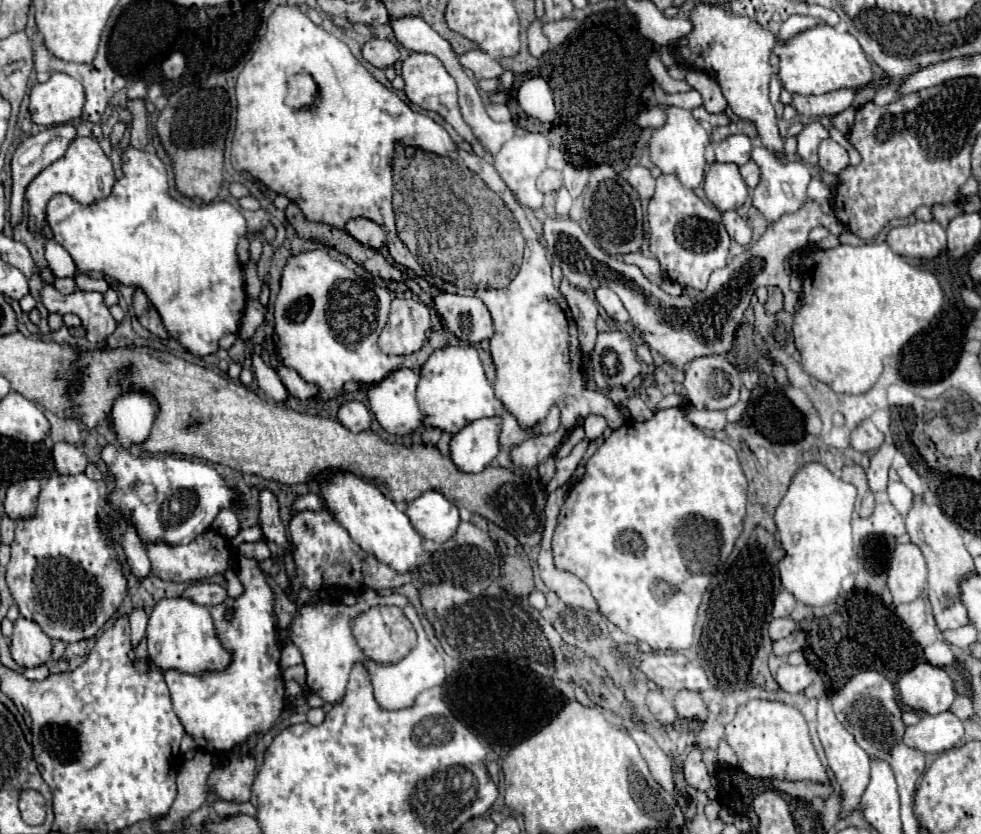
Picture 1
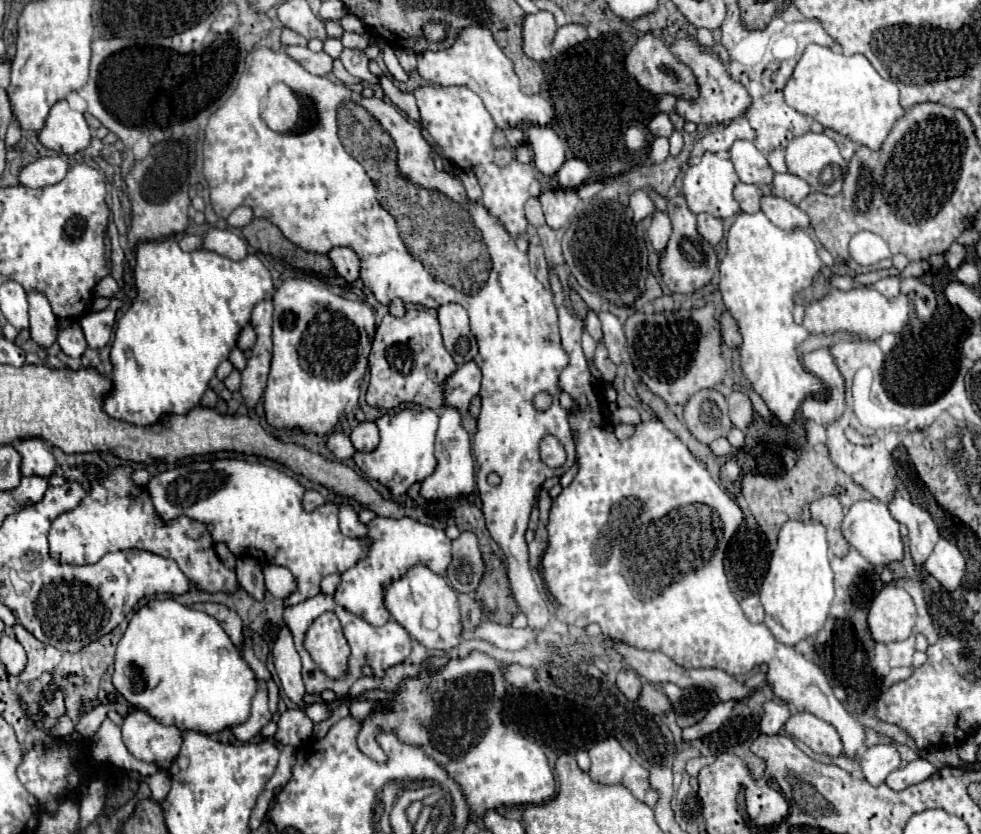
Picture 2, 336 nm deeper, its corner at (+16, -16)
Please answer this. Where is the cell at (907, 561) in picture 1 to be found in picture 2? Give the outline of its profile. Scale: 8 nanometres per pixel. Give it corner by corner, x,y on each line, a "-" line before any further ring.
894,584
884,586
882,592
874,598
868,614
872,638
882,644
906,640
912,634
914,624
916,624
916,606
910,594

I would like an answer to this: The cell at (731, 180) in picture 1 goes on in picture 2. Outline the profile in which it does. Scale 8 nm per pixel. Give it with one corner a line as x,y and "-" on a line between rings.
704,152
702,158
686,170
682,192
684,192
684,198
688,202
688,208
694,214
706,212
706,214
712,214
712,216
724,220
724,218
732,218
740,212
740,206
736,204
736,200
732,196
732,190
738,182
740,182
740,178
734,172
730,158
720,158
714,152

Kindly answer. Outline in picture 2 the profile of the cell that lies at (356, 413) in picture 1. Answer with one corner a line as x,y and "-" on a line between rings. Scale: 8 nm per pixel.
362,422
358,424
352,434
350,434
350,440
354,444
354,448
358,452
370,452
378,446
380,442
380,434
378,434
378,426
374,422

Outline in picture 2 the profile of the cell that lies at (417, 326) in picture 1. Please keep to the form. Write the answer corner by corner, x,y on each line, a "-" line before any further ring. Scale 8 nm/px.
408,308
402,318
392,314
380,322
370,352
370,384
366,402
374,408
392,410
400,404
420,404
440,410
444,406
444,388
448,376
456,370
452,356
446,352
440,336
436,314
424,308

